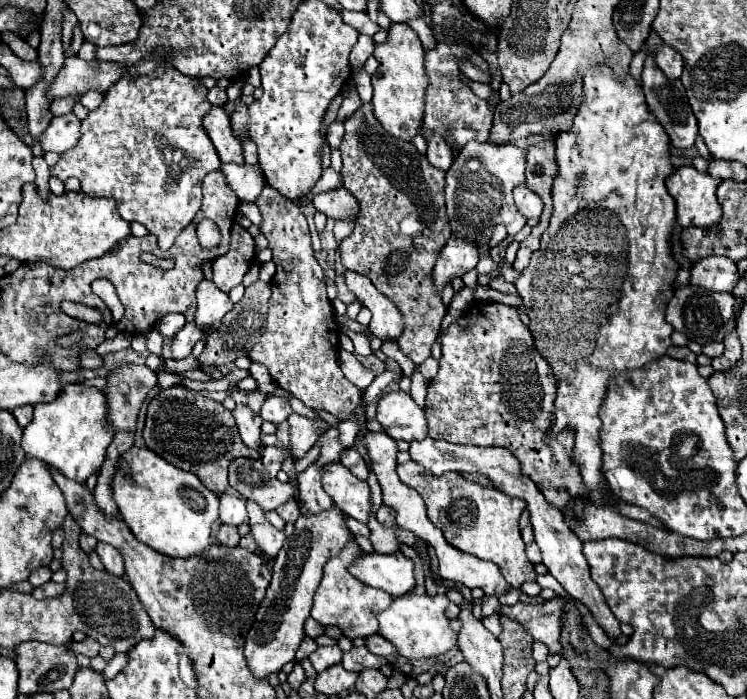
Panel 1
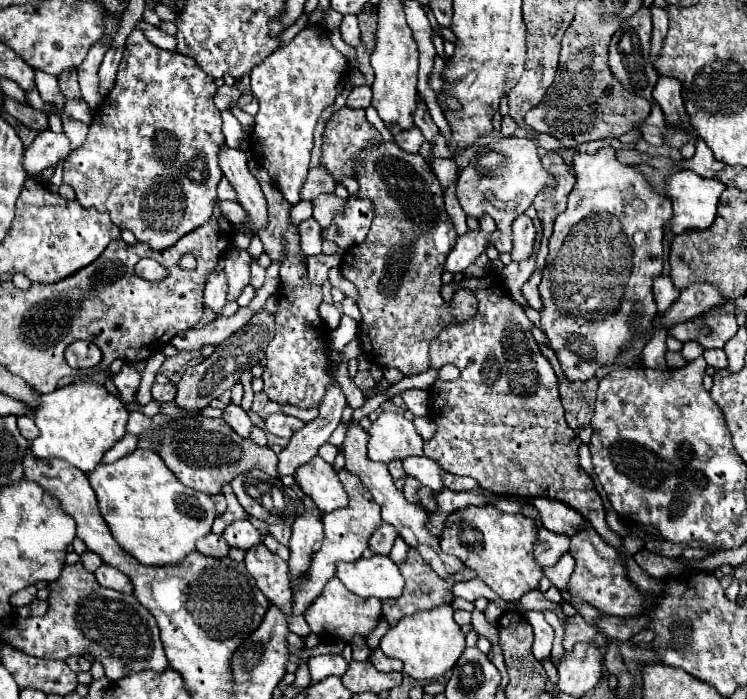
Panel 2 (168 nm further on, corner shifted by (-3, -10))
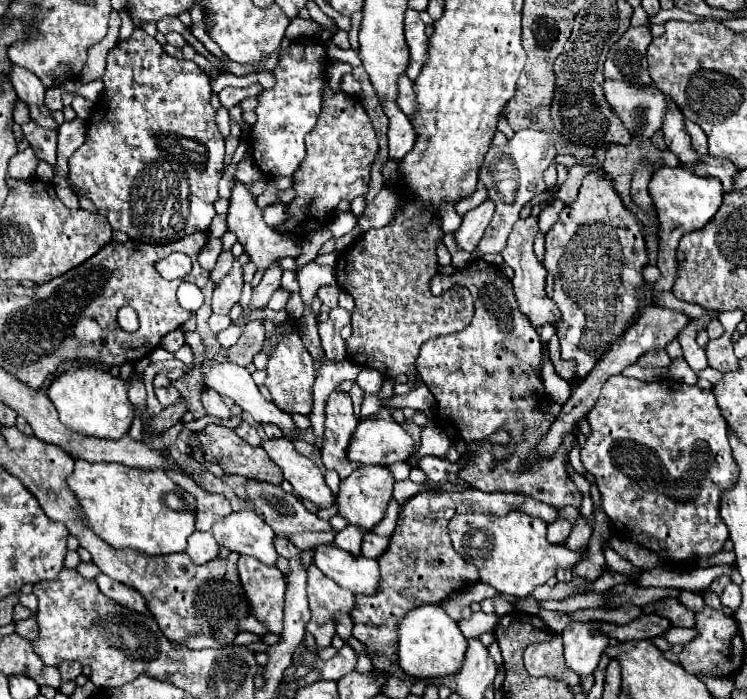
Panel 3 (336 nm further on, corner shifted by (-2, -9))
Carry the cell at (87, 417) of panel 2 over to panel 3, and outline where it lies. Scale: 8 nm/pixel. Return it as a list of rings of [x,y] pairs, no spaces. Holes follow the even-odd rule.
[[[95,367],[69,369],[59,375],[49,387],[49,399],[53,401],[61,423],[69,431],[81,435],[99,439],[121,439],[135,419],[133,405],[127,397],[127,383],[119,377],[113,377],[109,371],[101,371]],[[115,409],[119,409],[119,417],[115,415]]]

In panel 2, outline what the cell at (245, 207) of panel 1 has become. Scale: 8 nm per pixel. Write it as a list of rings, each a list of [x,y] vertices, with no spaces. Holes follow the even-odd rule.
[[[218,202],[218,206],[220,206],[220,210],[222,210],[222,214],[224,216],[228,216],[228,220],[232,222],[232,224],[242,224],[244,220],[246,220],[246,214],[244,214],[244,210],[240,208],[240,204],[238,202]]]

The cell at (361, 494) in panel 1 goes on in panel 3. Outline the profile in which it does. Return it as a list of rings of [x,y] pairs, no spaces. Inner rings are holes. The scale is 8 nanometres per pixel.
[[[285,437],[281,439],[267,439],[261,443],[267,455],[281,467],[285,479],[293,485],[295,493],[301,499],[309,499],[317,507],[331,507],[335,503],[333,491],[327,487],[321,469],[309,459],[299,455],[293,449],[293,443]]]

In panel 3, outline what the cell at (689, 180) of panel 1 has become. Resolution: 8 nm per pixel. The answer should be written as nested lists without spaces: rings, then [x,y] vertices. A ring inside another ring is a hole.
[[[661,167],[657,173],[653,173],[651,181],[649,181],[649,195],[655,203],[655,209],[659,211],[659,261],[657,267],[663,273],[657,289],[659,291],[669,291],[673,287],[675,281],[675,273],[677,273],[677,263],[675,263],[675,249],[679,239],[689,233],[689,231],[697,231],[701,227],[705,227],[713,215],[717,213],[717,209],[721,207],[721,197],[723,197],[723,189],[719,179],[715,177],[699,177],[691,171],[685,171],[683,167]]]

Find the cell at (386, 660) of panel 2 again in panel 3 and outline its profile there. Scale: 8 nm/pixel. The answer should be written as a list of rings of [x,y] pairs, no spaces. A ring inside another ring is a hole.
[[[465,489],[463,493],[437,493],[423,491],[411,497],[403,515],[399,515],[397,529],[391,537],[389,549],[379,557],[381,565],[381,591],[377,595],[359,595],[355,597],[355,609],[351,619],[355,623],[353,637],[359,639],[371,655],[385,655],[391,663],[399,663],[397,657],[397,625],[401,617],[413,607],[425,603],[441,603],[447,595],[461,591],[475,581],[479,581],[477,569],[469,565],[449,543],[447,523],[457,513],[491,513],[507,515],[509,511],[521,511],[531,517],[539,517],[545,523],[555,523],[559,519],[559,509],[537,499],[515,495],[515,493],[483,493],[475,489]]]

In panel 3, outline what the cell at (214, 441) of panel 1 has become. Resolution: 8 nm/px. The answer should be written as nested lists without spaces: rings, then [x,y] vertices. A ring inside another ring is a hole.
[[[207,425],[203,431],[191,433],[187,439],[191,449],[201,449],[203,459],[207,463],[217,463],[223,467],[223,471],[227,475],[235,473],[235,475],[243,475],[243,477],[253,477],[259,481],[271,481],[275,485],[281,485],[283,481],[283,473],[279,471],[279,467],[275,467],[275,463],[271,463],[271,457],[263,451],[263,447],[253,447],[247,441],[243,441],[233,429],[223,427],[223,425]]]

